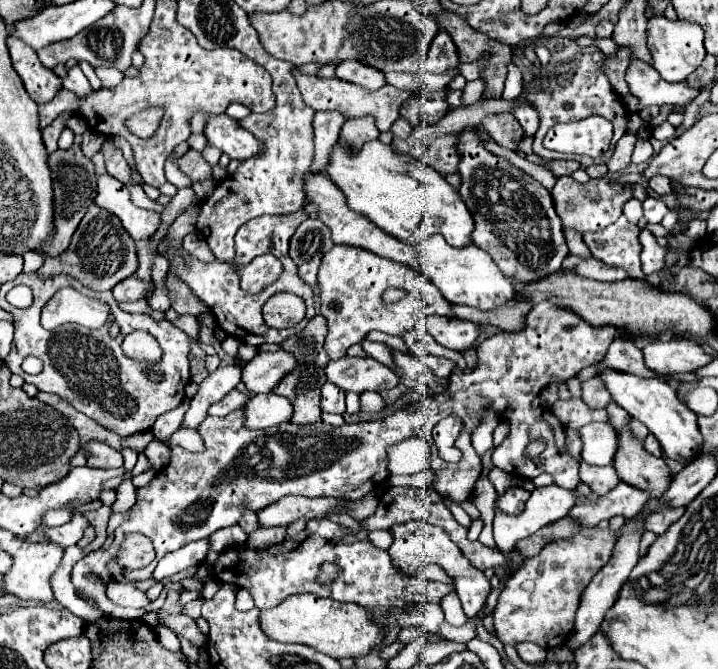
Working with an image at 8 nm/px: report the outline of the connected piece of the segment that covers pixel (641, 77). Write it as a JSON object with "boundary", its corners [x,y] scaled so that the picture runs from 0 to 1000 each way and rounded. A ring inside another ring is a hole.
{"boundary":[[[879,90],[870,123],[876,126],[879,141],[884,141],[893,152],[887,164],[896,164],[898,158],[923,158],[923,155],[940,155],[940,158],[957,158],[974,135],[960,132],[954,123],[932,126],[915,114],[909,99],[898,96],[896,90]]]}

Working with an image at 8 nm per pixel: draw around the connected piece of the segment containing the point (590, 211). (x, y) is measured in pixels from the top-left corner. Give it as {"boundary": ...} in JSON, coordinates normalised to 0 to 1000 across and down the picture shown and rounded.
{"boundary":[[[795,263],[776,266],[776,275],[767,284],[776,323],[784,332],[784,341],[804,344],[809,350],[815,347],[834,347],[854,335],[868,320],[868,305],[882,296],[884,275],[851,275],[851,269],[820,269],[818,275],[801,272]]]}

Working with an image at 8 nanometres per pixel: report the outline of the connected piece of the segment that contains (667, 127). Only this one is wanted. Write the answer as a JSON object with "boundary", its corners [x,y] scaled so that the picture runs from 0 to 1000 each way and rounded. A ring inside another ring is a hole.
{"boundary":[[[923,182],[907,194],[907,203],[915,209],[932,209],[937,203],[937,188],[932,182]]]}

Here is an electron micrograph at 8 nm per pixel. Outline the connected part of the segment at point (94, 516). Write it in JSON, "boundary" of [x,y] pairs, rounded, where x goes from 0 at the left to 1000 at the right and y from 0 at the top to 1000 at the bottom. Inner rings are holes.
{"boundary":[[[141,756],[135,762],[118,765],[124,771],[124,777],[127,777],[127,786],[132,786],[132,792],[135,792],[135,804],[124,816],[118,816],[118,822],[124,822],[124,825],[127,822],[138,822],[143,816],[143,810],[146,810],[146,789],[149,789],[149,777],[155,771],[155,768],[149,768],[149,762],[155,762],[155,759]]]}

